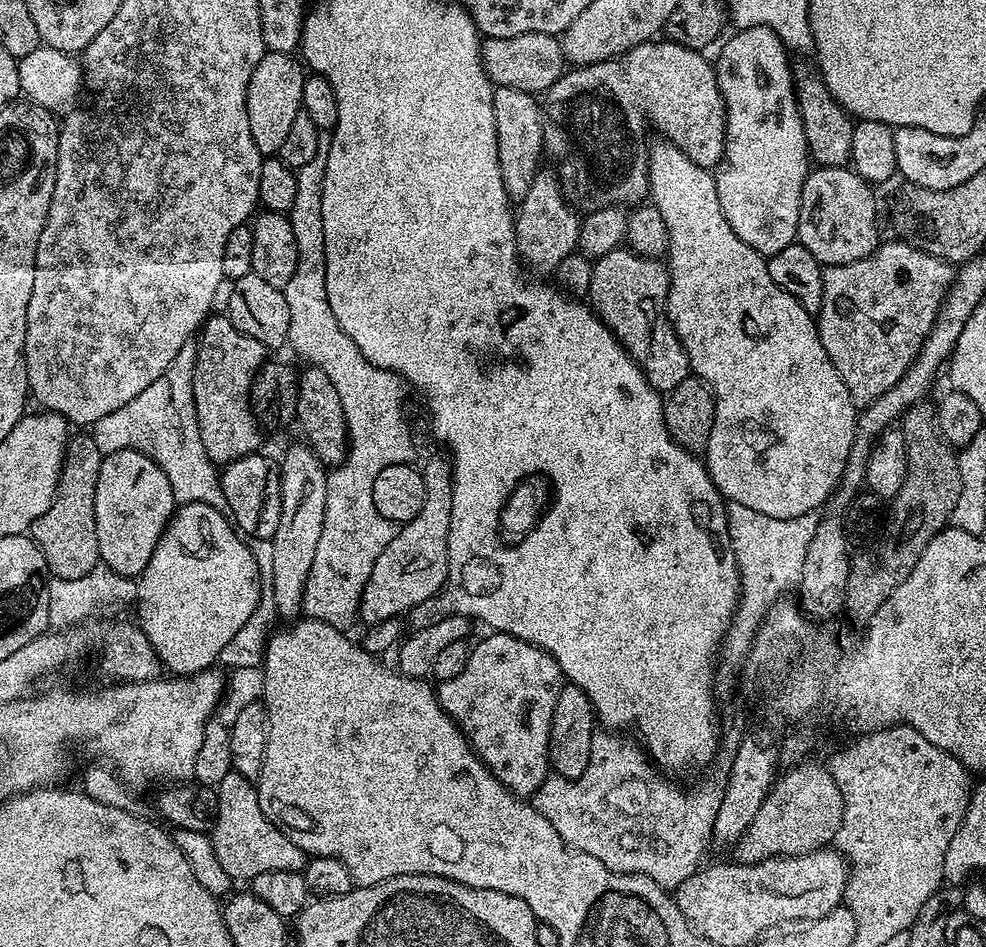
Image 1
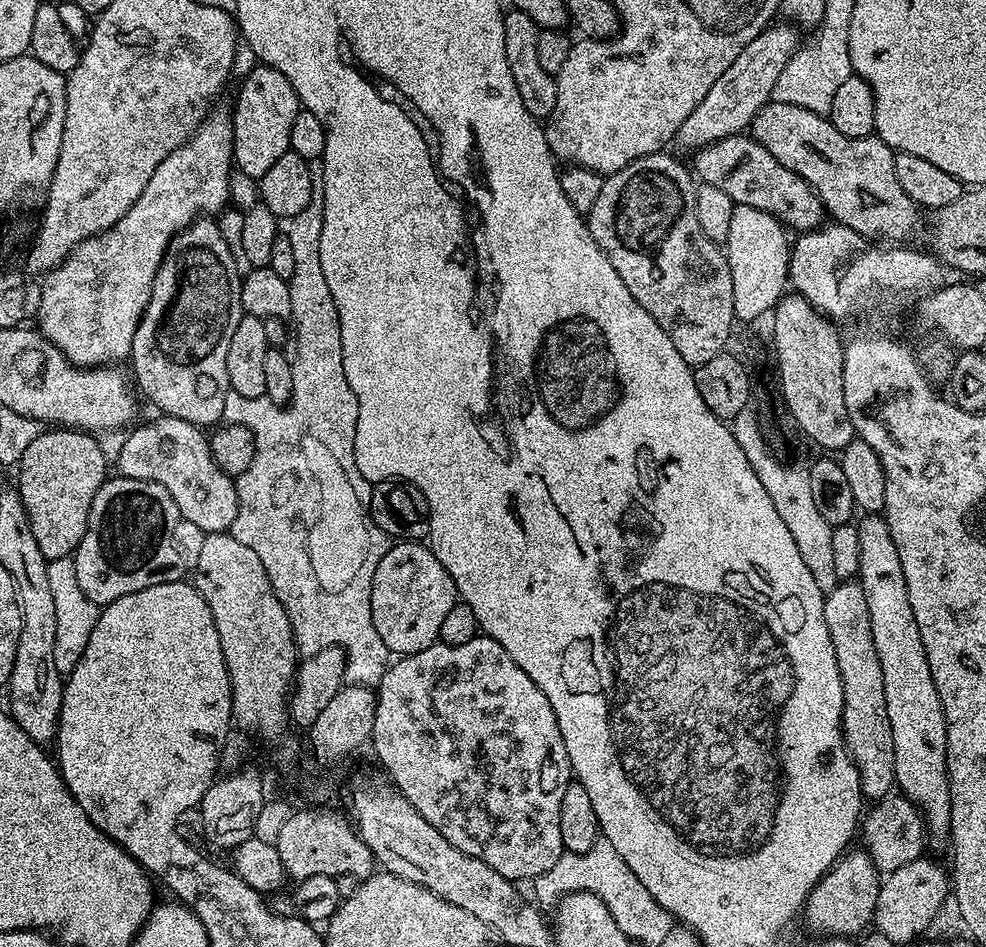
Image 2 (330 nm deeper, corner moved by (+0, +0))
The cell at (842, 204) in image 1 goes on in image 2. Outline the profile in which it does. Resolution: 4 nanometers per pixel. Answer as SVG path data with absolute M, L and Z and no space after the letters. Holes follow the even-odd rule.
M751 135L727 136L697 151L695 156L695 179L702 184L718 186L718 190L730 194L736 204L754 206L754 210L768 212L789 229L796 228L797 233L810 232L825 223L824 203L813 188L797 172L786 170L786 166L776 161L774 154L753 140Z

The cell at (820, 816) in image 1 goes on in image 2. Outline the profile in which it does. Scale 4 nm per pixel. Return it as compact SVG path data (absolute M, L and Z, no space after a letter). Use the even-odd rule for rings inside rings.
M859 582L837 583L833 592L824 598L826 630L830 630L830 642L838 674L842 680L842 731L844 746L852 754L852 761L860 775L860 790L872 802L879 802L893 791L896 783L894 774L894 734L890 730L890 717L886 714L886 690L882 690L882 666L878 662L878 650L874 650L874 634L870 630L870 610L866 610L866 594Z

